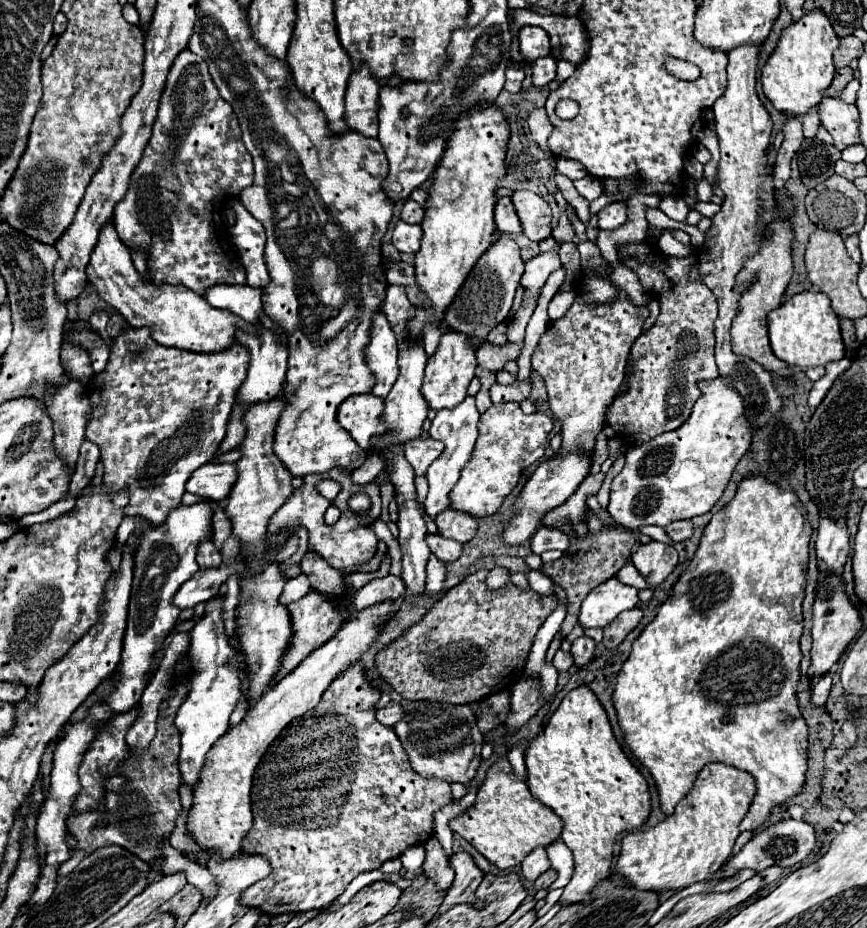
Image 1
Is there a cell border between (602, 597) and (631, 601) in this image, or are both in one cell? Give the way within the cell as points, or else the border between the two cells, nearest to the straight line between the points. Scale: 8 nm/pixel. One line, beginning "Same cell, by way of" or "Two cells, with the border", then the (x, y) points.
Same cell, by way of (604, 599)

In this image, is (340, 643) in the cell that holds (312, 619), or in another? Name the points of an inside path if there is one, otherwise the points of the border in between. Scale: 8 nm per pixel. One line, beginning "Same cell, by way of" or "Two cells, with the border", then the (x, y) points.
Two cells, with the border (274, 685), (277, 685), (301, 662), (304, 662), (307, 656), (310, 656), (315, 650), (329, 642), (341, 629), (344, 621)

